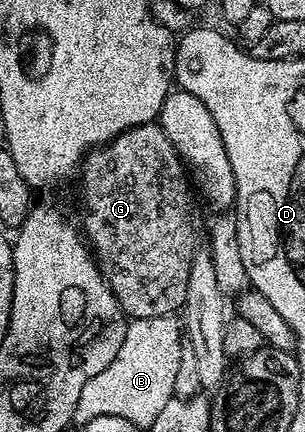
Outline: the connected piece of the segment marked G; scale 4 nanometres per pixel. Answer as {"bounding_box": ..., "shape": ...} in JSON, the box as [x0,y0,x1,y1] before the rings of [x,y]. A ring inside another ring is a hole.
{"bounding_box":[79,122,199,319],"shape":[[[148,122],[116,134],[104,146],[98,146],[84,155],[79,167],[80,178],[81,206],[85,215],[79,226],[101,275],[107,280],[124,314],[134,319],[180,311],[187,296],[190,264],[199,243],[197,218],[193,215],[195,190],[185,163],[177,155],[171,140],[167,140],[167,132],[163,132],[157,122]]]}

